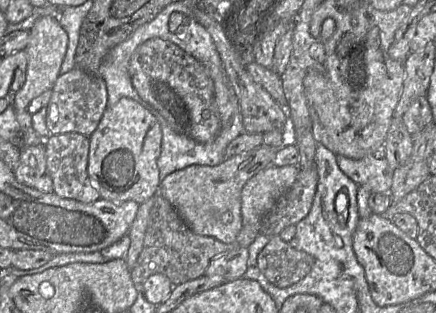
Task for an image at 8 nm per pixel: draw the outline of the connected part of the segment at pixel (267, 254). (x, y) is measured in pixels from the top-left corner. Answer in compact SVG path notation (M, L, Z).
M280 236L270 237L257 257L257 267L270 283L281 289L302 280L313 265L313 256L292 248Z

